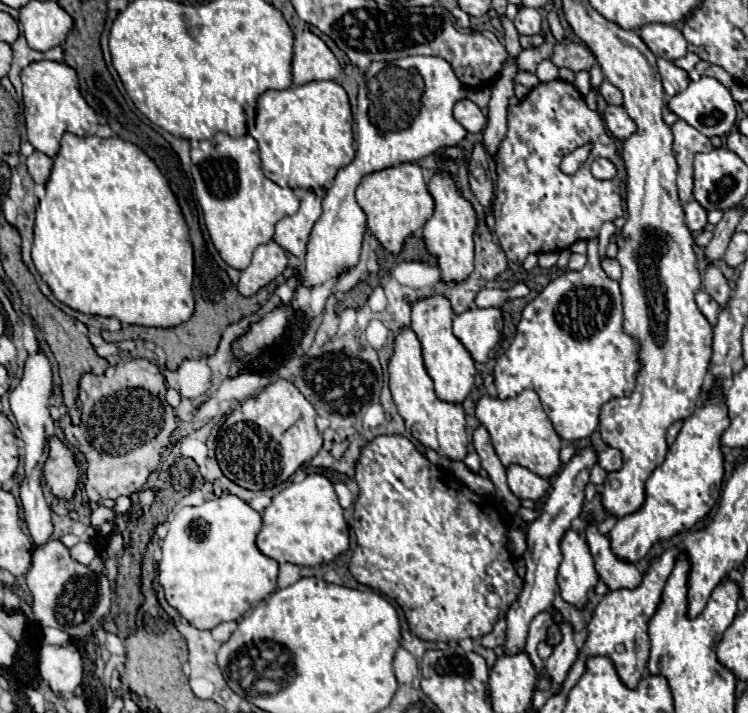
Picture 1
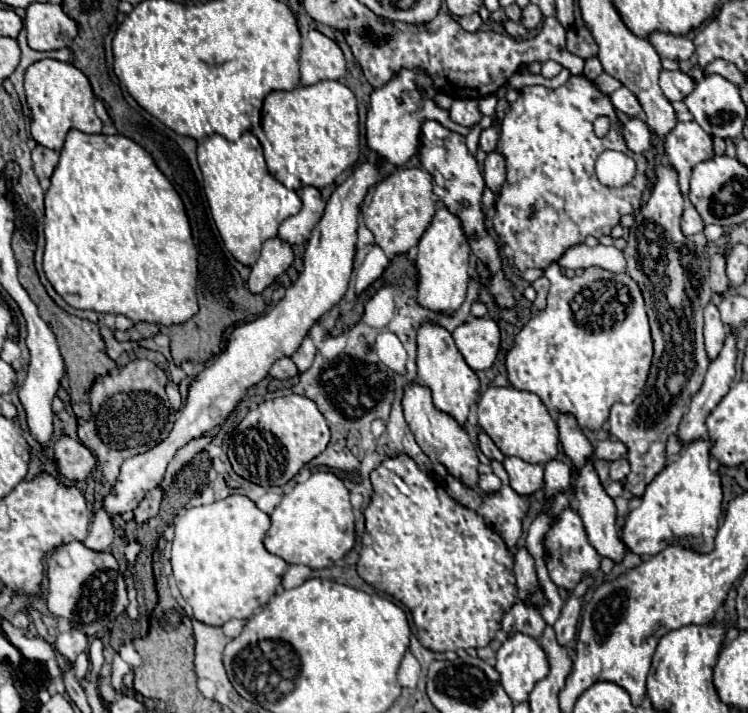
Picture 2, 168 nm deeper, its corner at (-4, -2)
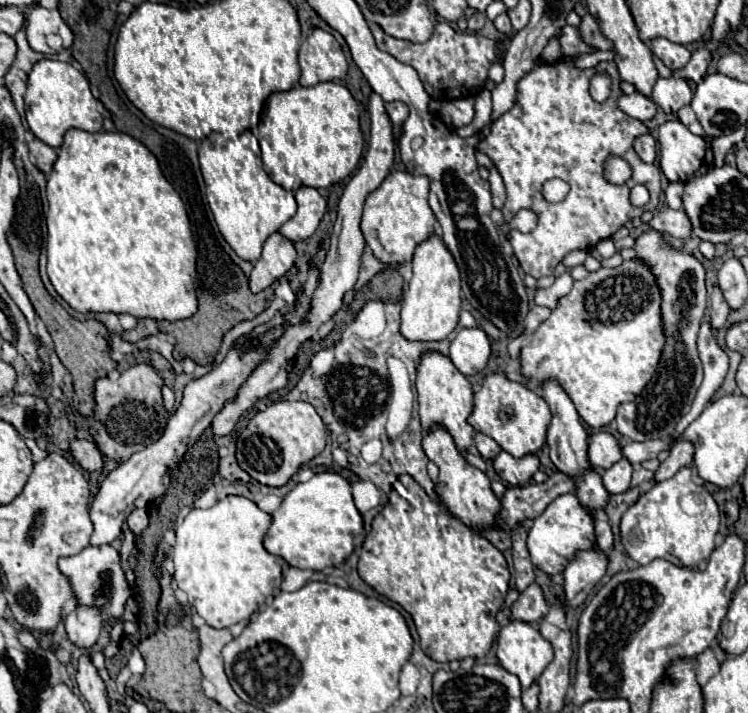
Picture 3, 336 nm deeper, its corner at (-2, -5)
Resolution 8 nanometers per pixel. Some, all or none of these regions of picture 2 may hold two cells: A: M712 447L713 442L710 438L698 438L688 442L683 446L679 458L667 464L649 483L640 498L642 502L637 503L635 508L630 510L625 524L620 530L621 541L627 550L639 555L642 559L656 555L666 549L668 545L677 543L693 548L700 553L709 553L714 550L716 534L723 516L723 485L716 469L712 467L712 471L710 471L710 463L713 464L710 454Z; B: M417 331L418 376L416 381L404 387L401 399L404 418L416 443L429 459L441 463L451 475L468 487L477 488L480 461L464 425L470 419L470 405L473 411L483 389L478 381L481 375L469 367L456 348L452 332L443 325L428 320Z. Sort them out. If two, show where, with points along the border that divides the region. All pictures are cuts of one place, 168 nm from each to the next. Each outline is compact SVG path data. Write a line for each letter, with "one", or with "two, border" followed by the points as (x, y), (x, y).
A: one
B: two, border (416, 380), (431, 390), (432, 401), (437, 408), (451, 414), (463, 426)

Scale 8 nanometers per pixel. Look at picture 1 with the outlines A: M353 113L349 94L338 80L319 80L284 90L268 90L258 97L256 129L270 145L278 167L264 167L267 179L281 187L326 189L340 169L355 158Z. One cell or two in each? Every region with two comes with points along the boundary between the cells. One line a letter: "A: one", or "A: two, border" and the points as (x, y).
A: one

